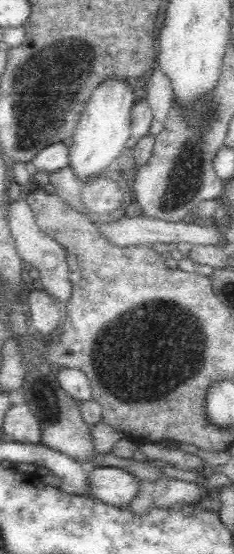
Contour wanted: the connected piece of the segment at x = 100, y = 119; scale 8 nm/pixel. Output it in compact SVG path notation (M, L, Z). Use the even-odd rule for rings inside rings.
M109 78L92 90L68 147L67 167L79 181L85 182L95 175L107 174L115 167L115 160L131 137L131 114L135 104L133 90L135 88L120 78Z

